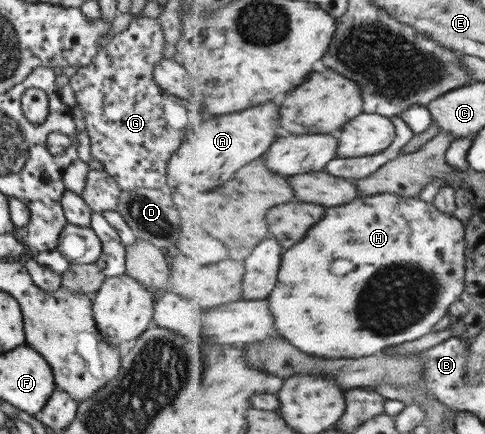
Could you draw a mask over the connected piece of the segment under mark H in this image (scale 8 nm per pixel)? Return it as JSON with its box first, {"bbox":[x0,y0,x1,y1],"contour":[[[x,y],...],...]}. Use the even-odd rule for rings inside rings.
{"bbox":[269,193,466,359],"contour":[[[381,193],[375,196],[361,196],[355,201],[351,201],[351,205],[343,205],[343,207],[333,207],[327,209],[325,217],[319,221],[319,225],[315,225],[315,229],[311,229],[311,233],[307,233],[307,237],[284,252],[282,259],[281,271],[278,275],[279,285],[275,286],[269,303],[271,303],[271,313],[275,315],[275,327],[277,331],[289,339],[295,347],[303,349],[309,355],[317,355],[325,359],[357,359],[361,357],[369,357],[377,352],[383,352],[391,346],[406,344],[408,341],[418,340],[420,337],[431,333],[433,327],[448,315],[451,305],[454,305],[466,291],[466,227],[463,223],[456,219],[453,215],[443,213],[441,209],[433,205],[433,203],[425,203],[421,199],[415,197],[401,196],[393,193]],[[335,261],[349,261],[353,263],[353,271],[347,271],[345,275],[335,271]]]}

